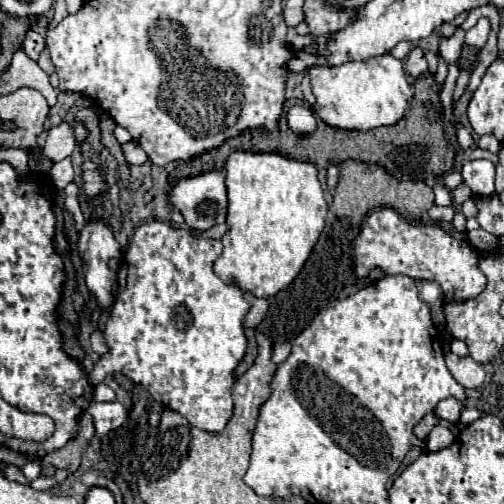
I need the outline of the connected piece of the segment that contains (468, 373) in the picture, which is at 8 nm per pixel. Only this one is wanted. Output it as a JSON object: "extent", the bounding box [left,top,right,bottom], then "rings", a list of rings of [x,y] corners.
{"extent":[445,353,485,389],"rings":[[[449,353],[445,357],[447,369],[451,371],[451,375],[455,377],[455,381],[459,385],[463,385],[465,389],[477,389],[485,383],[485,371],[483,365],[477,363],[473,357],[457,357],[453,353]]]}

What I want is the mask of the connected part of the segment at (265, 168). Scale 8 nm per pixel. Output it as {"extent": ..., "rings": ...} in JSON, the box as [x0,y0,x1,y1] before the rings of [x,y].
{"extent":[215,151,327,297],"rings":[[[233,151],[225,165],[227,177],[227,233],[215,273],[257,297],[273,297],[301,271],[317,243],[327,215],[327,203],[313,163],[301,163],[281,153]]]}

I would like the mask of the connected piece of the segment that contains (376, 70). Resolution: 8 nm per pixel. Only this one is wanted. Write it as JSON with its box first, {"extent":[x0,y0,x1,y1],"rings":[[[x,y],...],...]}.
{"extent":[309,53,413,131],"rings":[[[389,53],[369,61],[341,65],[337,69],[309,69],[309,77],[317,99],[313,111],[327,125],[339,129],[367,131],[381,125],[395,125],[403,119],[413,99],[413,89],[403,71],[403,63]]]}

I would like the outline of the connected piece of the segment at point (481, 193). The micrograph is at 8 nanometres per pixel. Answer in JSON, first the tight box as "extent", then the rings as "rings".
{"extent":[461,161,495,197],"rings":[[[467,161],[461,169],[463,183],[471,189],[473,197],[489,197],[495,193],[495,165],[491,161]]]}

